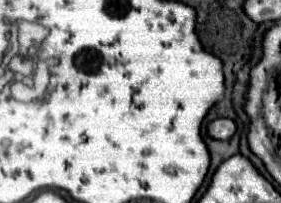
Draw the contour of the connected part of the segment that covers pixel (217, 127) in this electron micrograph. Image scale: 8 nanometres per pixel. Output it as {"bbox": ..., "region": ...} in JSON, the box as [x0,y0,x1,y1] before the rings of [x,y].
{"bbox":[207,118,237,140],"region":[[[219,118],[219,120],[213,120],[207,126],[207,130],[209,130],[209,136],[213,136],[213,138],[229,140],[237,132],[237,124],[231,118]]]}

